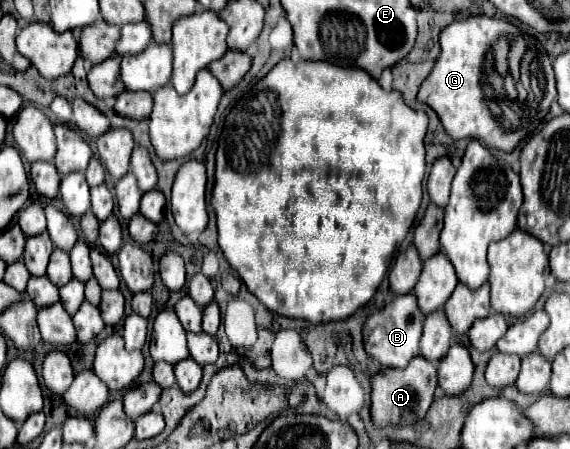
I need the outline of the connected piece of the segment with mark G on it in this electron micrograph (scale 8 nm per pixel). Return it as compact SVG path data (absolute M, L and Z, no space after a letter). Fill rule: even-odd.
M479 17L453 21L449 27L441 31L439 43L441 43L441 53L435 61L433 71L423 81L417 99L429 105L437 113L451 139L455 141L477 139L485 147L511 153L527 137L529 131L527 129L505 131L501 123L491 115L485 103L485 95L481 89L481 75L483 75L483 57L491 49L491 39L487 37L487 33L483 33L479 25Z

